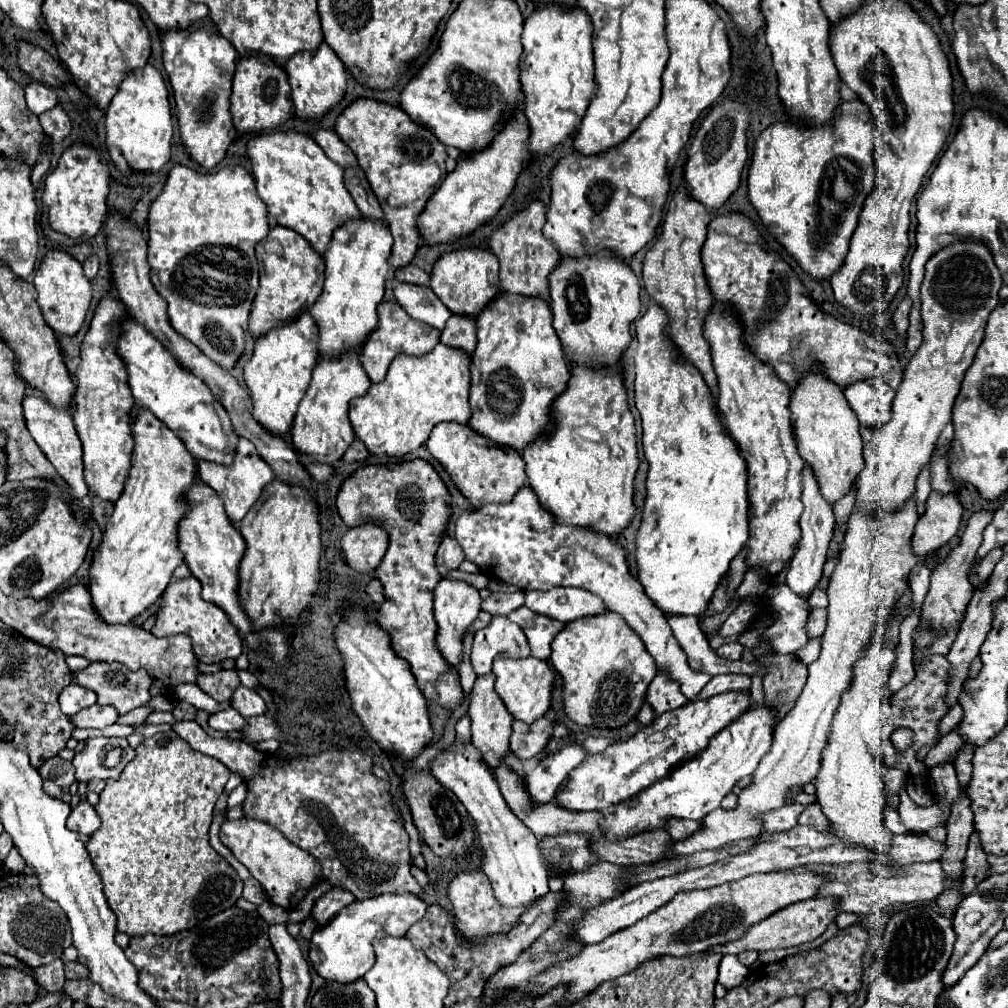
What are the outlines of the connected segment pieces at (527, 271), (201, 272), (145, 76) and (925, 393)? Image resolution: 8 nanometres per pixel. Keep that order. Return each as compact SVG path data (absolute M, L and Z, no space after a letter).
M533 201L527 205L527 209L513 215L491 235L489 249L499 257L499 279L503 291L531 295L531 297L539 295L549 301L547 275L559 263L559 253L555 245L541 231L545 225L545 213L547 213L545 203Z
M175 165L167 175L161 195L151 203L147 229L151 283L169 303L169 321L173 329L197 345L211 361L231 371L245 351L245 327L259 289L255 245L269 233L267 205L257 195L253 175L241 165L225 165L211 173Z
M145 65L135 71L129 71L119 85L119 91L109 103L105 115L107 127L107 147L111 153L111 161L121 167L121 155L133 169L139 171L159 171L171 153L171 137L173 137L173 121L171 121L171 103L169 89L163 75L153 67Z
M955 239L951 245L943 247L927 261L925 279L921 285L923 343L905 367L903 381L901 381L901 385L895 393L895 399L893 399L891 421L887 425L883 425L863 449L865 467L857 477L857 481L859 481L857 505L863 511L873 511L873 509L879 513L895 511L895 509L901 509L901 505L913 495L915 479L917 479L919 471L923 469L925 463L929 463L939 433L951 421L951 409L953 409L955 397L959 393L965 371L973 363L977 347L981 345L987 317L999 303L1001 285L1003 285L1003 277L993 261L991 251L983 243L977 243L977 241L957 241Z

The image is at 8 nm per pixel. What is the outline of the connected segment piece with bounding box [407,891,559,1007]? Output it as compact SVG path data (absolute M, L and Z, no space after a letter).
M549 891L543 899L539 899L539 903L533 905L527 915L521 917L521 925L517 925L509 935L489 935L475 939L467 939L457 931L455 917L449 911L439 905L429 905L425 917L407 931L407 937L415 945L415 949L421 949L451 979L451 989L445 1007L461 1003L469 997L481 997L489 975L495 973L495 969L501 969L503 965L515 961L519 949L531 945L531 941L535 941L535 937L539 937L539 933L547 929L547 917L551 917L551 909L555 909L555 897L559 897L559 893Z

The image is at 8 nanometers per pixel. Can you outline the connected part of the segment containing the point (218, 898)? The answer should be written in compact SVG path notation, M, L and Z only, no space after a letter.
M173 729L143 739L135 751L135 759L123 769L121 777L106 781L95 805L101 827L85 845L95 869L99 869L107 903L117 915L117 929L129 937L147 933L173 935L233 907L241 897L243 881L237 871L209 845L213 807L231 771L221 761L193 751Z

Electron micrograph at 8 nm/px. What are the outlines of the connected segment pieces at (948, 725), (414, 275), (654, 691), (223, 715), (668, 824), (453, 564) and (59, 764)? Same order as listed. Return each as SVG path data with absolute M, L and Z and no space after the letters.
M957 701L955 707L949 709L949 713L941 719L941 723L939 723L939 733L941 733L941 735L949 733L949 731L961 721L961 717L963 717L963 709L961 709L961 705L959 705L959 701Z
M405 265L395 269L395 279L403 281L403 283L417 283L417 285L429 285L429 275L415 267L415 265Z
M657 673L657 677L651 681L647 689L647 703L651 703L657 715L661 715L665 711L685 705L687 699L683 697L677 681L667 677L667 673Z
M227 707L215 715L209 715L209 725L213 729L231 733L231 731L241 731L247 725L247 719L233 707Z
M667 819L665 821L665 831L671 835L673 841L681 841L681 839L687 839L691 833L695 833L699 829L699 821L693 821L693 819Z
M443 537L439 549L437 549L437 569L439 573L445 577L449 569L457 569L461 565L461 561L465 559L463 549L459 547L459 543L453 537Z
M53 757L39 767L39 775L43 779L51 779L53 783L65 789L75 781L75 767L61 757Z

